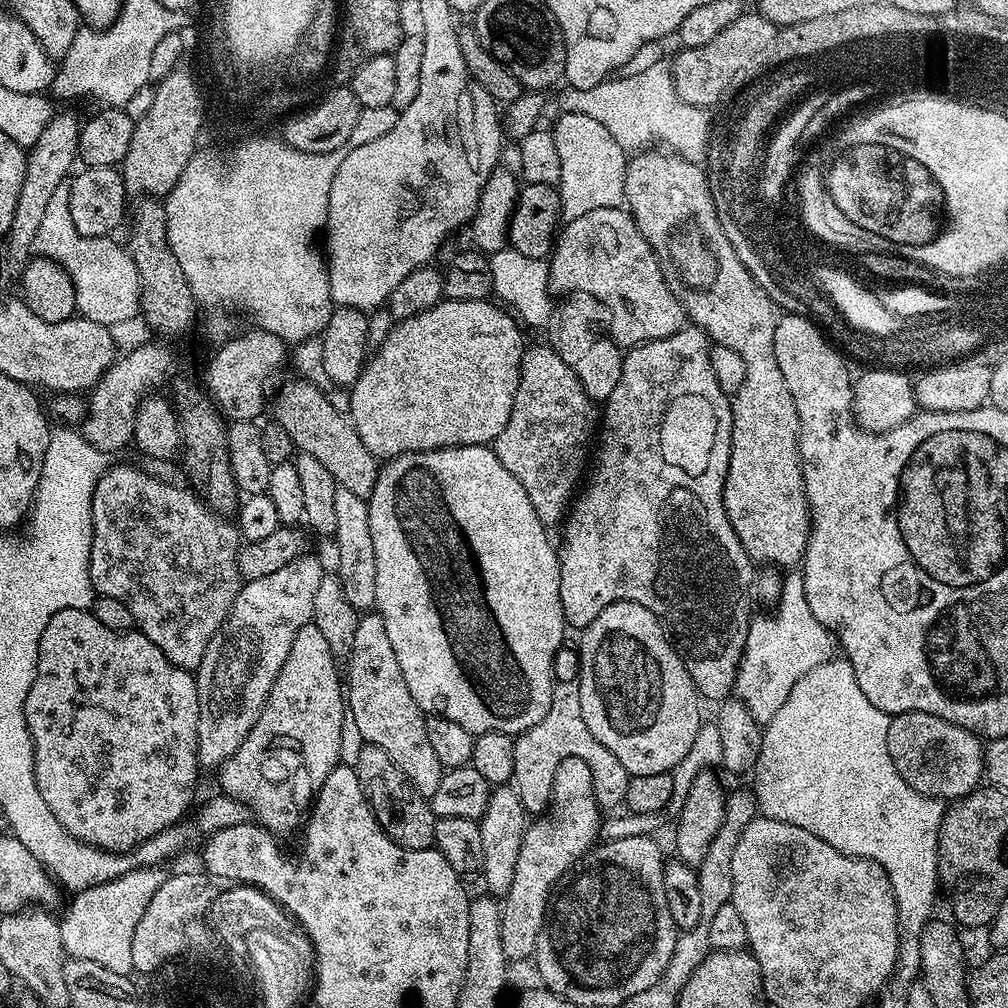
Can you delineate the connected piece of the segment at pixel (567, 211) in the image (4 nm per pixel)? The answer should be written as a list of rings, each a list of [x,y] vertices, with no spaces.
[[[565,112],[557,117],[552,133],[560,157],[560,176],[556,185],[560,196],[561,217],[565,221],[588,214],[591,210],[623,205],[626,151],[601,122],[584,114]]]

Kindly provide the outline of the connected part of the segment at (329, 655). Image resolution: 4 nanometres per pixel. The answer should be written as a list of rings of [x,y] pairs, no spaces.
[[[309,622],[298,630],[258,722],[250,734],[246,734],[242,746],[238,746],[235,754],[218,769],[219,791],[231,800],[245,804],[263,828],[277,838],[290,835],[305,823],[316,793],[341,763],[340,743],[344,740],[344,724],[346,728],[346,692],[342,687],[341,669],[340,672],[336,669],[332,644],[330,637],[322,634],[320,625],[315,622]]]

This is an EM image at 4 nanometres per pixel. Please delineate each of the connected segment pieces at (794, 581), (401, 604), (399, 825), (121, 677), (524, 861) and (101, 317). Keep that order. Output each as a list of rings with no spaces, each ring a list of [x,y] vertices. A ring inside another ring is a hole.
[[[788,574],[783,577],[783,588],[780,599],[775,605],[776,612],[769,616],[753,615],[752,621],[748,624],[748,633],[754,636],[754,642],[758,644],[770,644],[770,646],[780,646],[780,656],[784,658],[784,666],[788,666],[788,680],[798,682],[814,666],[820,666],[822,662],[833,659],[834,637],[827,628],[814,618],[810,610],[810,602],[806,602],[806,590],[804,581],[799,575]]]
[[[467,444],[456,448],[435,448],[429,452],[407,452],[401,456],[391,457],[381,467],[378,474],[378,482],[374,486],[372,495],[368,497],[368,509],[370,510],[370,538],[374,538],[374,558],[378,562],[378,582],[376,583],[376,606],[375,611],[380,613],[382,622],[386,622],[386,634],[390,638],[390,646],[394,646],[394,654],[398,658],[398,666],[402,666],[402,678],[406,678],[406,686],[410,689],[410,698],[418,702],[418,706],[426,714],[450,718],[450,722],[458,722],[458,726],[463,726],[465,730],[470,730],[475,737],[487,732],[507,732],[509,734],[519,734],[542,722],[546,718],[546,710],[550,710],[550,698],[552,697],[552,663],[556,660],[556,651],[560,648],[560,643],[564,640],[566,625],[562,614],[562,602],[560,601],[560,557],[557,549],[552,548],[548,541],[549,529],[540,521],[538,514],[534,514],[534,506],[530,506],[530,498],[526,495],[526,490],[522,490],[522,482],[498,462],[495,451],[487,444]]]
[[[361,743],[359,745],[360,753],[356,756],[354,767],[358,774],[358,782],[366,794],[368,804],[372,812],[376,815],[380,828],[387,834],[395,844],[410,850],[422,850],[423,848],[433,847],[436,843],[434,826],[436,825],[437,816],[432,813],[432,805],[390,762],[390,754],[382,750],[382,746]]]
[[[67,608],[58,610],[50,622],[46,622],[46,630],[42,630],[40,649],[38,650],[38,666],[34,686],[30,686],[30,694],[26,694],[24,703],[26,726],[30,730],[32,749],[34,750],[34,778],[38,786],[38,794],[42,794],[42,802],[50,806],[50,814],[58,818],[69,836],[91,844],[94,848],[103,848],[105,852],[126,853],[144,844],[154,834],[179,824],[185,819],[188,807],[196,796],[196,779],[202,775],[200,755],[198,754],[198,690],[195,675],[187,668],[179,668],[146,638],[139,630],[115,632],[110,626],[102,626],[91,611],[83,608]]]
[[[566,758],[554,774],[552,803],[546,814],[533,819],[524,830],[522,850],[518,850],[518,866],[514,866],[514,882],[503,901],[502,950],[509,962],[524,960],[536,951],[538,934],[548,915],[552,889],[572,869],[576,861],[597,843],[602,809],[596,803],[596,787],[592,767],[582,758]]]
[[[67,187],[54,190],[54,196],[46,205],[46,214],[38,225],[38,234],[34,234],[34,249],[43,259],[58,262],[70,274],[74,282],[76,310],[83,319],[93,320],[99,324],[117,326],[127,320],[137,319],[140,312],[140,279],[138,270],[132,261],[132,253],[123,243],[115,244],[108,236],[83,236],[78,234],[74,222],[70,218],[70,202]]]

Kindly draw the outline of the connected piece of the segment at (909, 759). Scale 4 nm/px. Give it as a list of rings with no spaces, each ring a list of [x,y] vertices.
[[[903,712],[891,717],[888,721],[888,749],[898,774],[902,774],[902,778],[910,786],[914,786],[918,794],[926,794],[945,802],[955,802],[981,787],[985,749],[981,737],[962,726],[954,726],[954,722],[946,722],[946,718],[938,718],[925,712]]]

